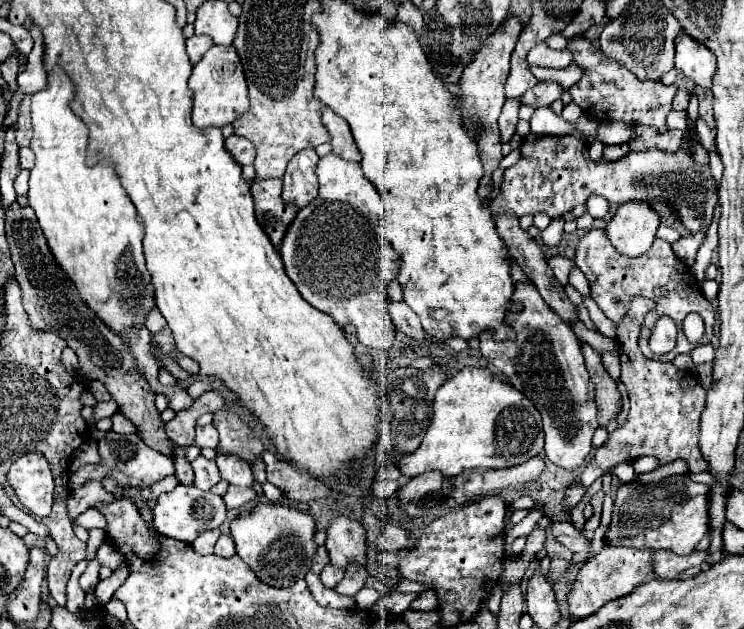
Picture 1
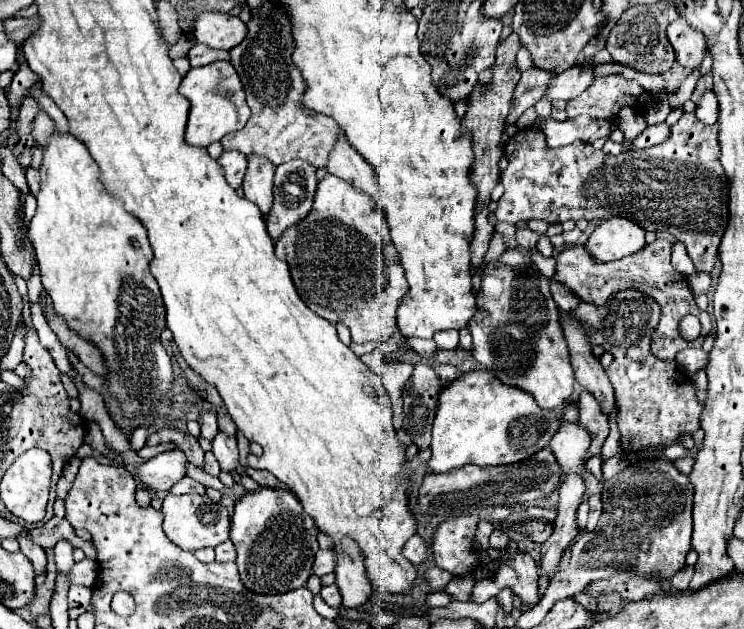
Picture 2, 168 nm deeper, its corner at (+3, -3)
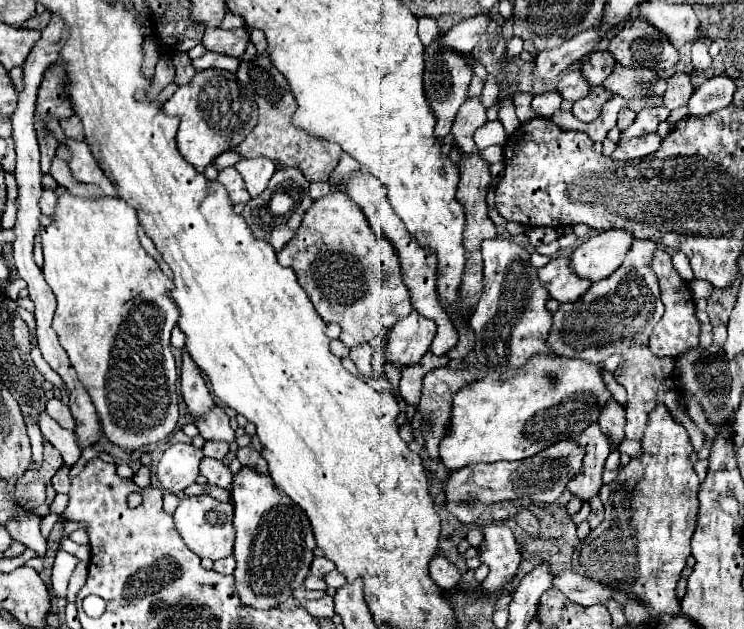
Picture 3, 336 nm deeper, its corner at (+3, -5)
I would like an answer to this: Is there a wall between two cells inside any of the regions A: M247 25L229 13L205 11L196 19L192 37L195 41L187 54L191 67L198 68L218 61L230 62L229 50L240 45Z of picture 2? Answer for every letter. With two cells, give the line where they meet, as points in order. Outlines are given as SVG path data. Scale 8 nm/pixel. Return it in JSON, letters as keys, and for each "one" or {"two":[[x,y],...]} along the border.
{"A":{"two":[[195,42],[211,47],[227,51]]}}

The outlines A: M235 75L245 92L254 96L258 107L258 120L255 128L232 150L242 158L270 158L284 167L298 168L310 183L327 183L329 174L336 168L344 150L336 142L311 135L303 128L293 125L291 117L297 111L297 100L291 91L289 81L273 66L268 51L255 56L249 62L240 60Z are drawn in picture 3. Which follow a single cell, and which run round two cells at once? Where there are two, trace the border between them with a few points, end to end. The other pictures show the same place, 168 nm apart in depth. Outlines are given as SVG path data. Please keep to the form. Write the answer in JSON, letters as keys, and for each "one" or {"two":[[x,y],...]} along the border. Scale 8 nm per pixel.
{"A":"one"}

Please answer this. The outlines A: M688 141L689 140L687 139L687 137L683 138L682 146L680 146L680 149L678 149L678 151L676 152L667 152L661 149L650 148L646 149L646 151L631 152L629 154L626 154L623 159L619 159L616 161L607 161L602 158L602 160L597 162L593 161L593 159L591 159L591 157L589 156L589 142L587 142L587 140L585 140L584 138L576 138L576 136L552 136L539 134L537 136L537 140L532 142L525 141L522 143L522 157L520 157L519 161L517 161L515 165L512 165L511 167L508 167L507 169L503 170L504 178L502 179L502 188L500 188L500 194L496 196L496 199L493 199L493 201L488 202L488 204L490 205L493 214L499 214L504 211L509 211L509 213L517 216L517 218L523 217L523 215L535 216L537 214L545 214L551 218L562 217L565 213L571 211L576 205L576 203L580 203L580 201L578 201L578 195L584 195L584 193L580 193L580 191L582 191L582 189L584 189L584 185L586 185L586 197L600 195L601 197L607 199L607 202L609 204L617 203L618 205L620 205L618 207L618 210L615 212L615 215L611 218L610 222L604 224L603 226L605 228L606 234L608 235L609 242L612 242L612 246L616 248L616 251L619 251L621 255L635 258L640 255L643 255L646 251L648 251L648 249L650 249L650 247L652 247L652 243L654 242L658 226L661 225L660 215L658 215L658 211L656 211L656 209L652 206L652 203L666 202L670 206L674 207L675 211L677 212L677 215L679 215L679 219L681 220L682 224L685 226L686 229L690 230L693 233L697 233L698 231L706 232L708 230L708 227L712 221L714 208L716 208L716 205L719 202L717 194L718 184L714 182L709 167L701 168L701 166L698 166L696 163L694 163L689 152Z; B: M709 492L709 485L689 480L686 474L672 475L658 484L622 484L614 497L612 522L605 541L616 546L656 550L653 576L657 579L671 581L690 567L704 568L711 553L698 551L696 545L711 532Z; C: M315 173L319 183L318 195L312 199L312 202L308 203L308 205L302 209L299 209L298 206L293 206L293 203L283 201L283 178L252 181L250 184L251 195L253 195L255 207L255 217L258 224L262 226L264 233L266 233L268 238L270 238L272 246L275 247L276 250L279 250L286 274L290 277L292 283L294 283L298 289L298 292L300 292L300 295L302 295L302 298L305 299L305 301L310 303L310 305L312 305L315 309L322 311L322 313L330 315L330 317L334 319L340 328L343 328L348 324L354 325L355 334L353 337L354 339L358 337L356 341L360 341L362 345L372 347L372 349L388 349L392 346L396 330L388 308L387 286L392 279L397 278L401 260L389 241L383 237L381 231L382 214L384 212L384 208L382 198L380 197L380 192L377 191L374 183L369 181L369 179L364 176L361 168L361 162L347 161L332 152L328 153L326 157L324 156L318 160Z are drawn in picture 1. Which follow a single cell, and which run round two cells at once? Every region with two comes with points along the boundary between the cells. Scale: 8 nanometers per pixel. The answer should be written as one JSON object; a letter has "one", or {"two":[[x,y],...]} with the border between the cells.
{"A":{"two":[[651,203],[644,200],[632,200],[620,205]]},"B":{"two":[[695,548],[683,554],[669,549],[656,550]]},"C":{"two":[[299,209],[283,236],[279,249]]}}

